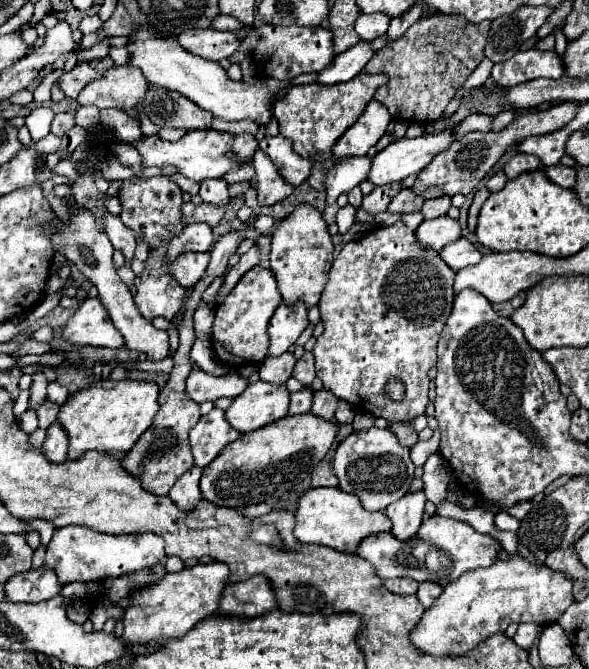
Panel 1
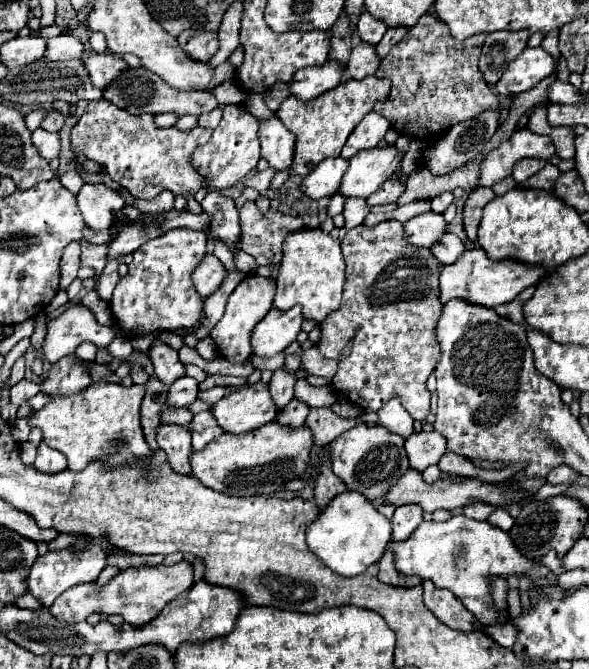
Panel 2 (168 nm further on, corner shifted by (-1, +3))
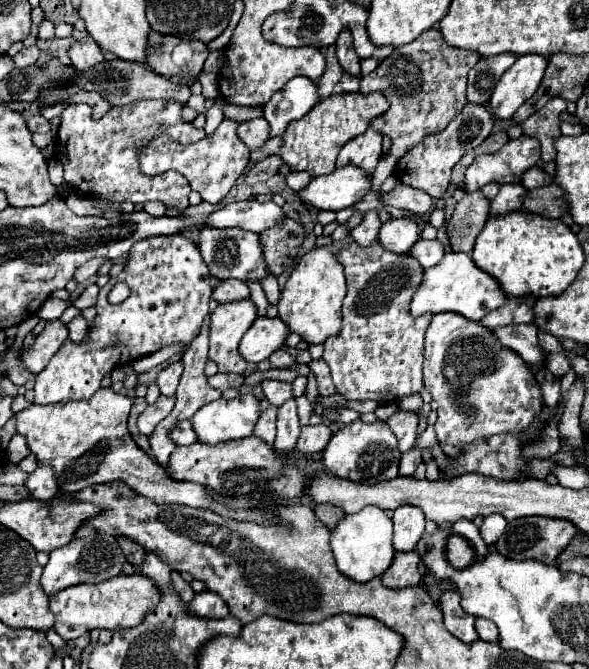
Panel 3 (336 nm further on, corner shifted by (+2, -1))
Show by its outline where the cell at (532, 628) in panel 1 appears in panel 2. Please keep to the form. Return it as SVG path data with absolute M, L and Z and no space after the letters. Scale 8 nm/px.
M511 624L485 626L483 632L485 632L493 642L497 642L501 648L511 648L511 646L515 644L515 638L517 638L517 630L515 630L515 626L511 626Z

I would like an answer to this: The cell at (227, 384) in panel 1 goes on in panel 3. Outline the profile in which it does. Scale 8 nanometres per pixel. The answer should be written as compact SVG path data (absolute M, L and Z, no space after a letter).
M160 396L154 404L150 404L150 406L140 414L140 418L138 418L138 430L148 436L148 434L154 430L154 426L172 412L174 402L176 402L174 396Z

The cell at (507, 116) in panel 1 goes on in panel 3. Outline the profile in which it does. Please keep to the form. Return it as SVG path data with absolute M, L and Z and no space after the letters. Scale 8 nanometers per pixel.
M446 46L438 52L414 52L404 54L400 48L394 48L394 52L384 58L384 62L368 76L362 78L360 90L364 94L380 90L386 100L390 102L390 108L374 118L370 126L378 130L380 134L386 134L392 138L392 148L386 152L374 172L372 178L372 190L380 192L384 180L394 174L396 162L418 142L424 138L442 132L466 106L466 76L470 68L478 62L478 54L472 50L462 50L454 46Z

